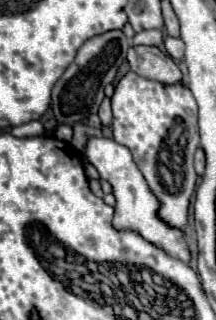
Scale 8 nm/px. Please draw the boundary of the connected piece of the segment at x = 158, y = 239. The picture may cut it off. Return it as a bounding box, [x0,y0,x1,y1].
[83,136,189,262]

